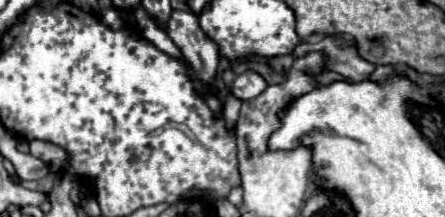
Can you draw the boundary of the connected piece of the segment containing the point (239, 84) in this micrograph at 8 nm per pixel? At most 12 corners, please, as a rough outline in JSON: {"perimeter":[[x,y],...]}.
{"perimeter":[[256,72],[240,74],[230,92],[238,100],[256,98],[266,82]]}

